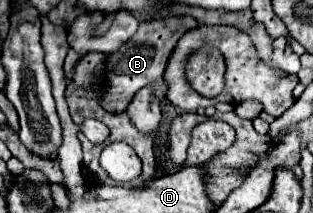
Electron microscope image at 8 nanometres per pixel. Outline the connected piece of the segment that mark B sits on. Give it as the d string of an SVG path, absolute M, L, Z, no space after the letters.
M192 17L142 23L142 27L138 29L138 35L134 35L134 39L130 39L130 43L122 45L118 49L118 53L108 55L108 63L106 63L108 65L108 93L102 97L102 105L114 113L124 111L128 107L130 99L136 95L136 91L146 85L154 85L154 93L162 101L166 95L166 85L162 79L166 61L168 61L170 53L174 51L176 41L188 29L194 29L194 27L198 27L198 23Z

